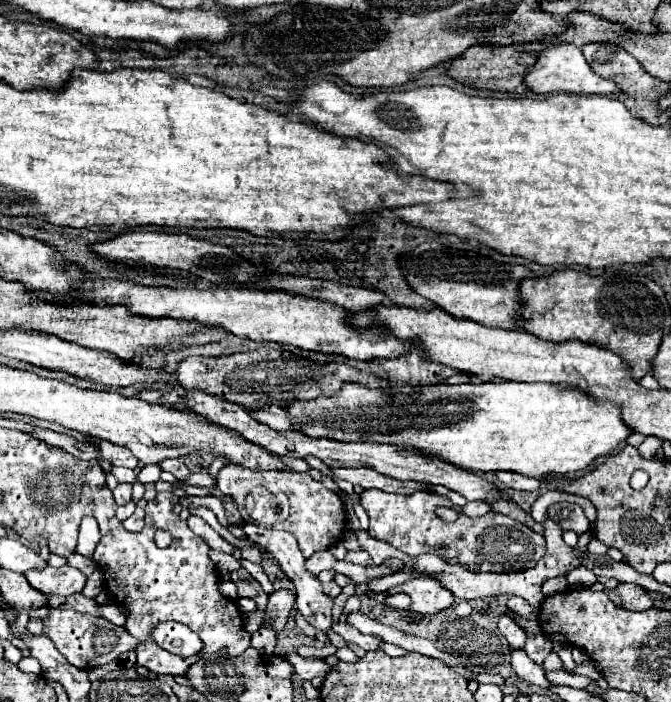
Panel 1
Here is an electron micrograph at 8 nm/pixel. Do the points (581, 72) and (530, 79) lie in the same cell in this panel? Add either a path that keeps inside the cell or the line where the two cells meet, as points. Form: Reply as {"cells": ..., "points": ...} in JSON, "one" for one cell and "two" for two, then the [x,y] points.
{"cells":"one","points":[[554,70]]}

